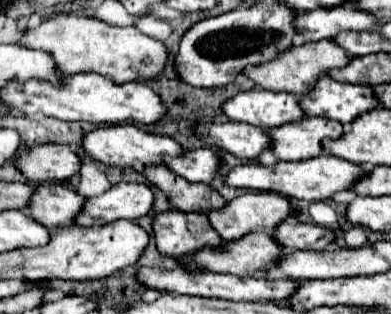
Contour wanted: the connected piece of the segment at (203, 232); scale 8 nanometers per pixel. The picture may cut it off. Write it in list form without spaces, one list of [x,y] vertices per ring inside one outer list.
[[[167,210],[155,214],[153,236],[157,250],[165,256],[185,256],[205,246],[221,246],[221,236],[207,224],[205,214]]]

